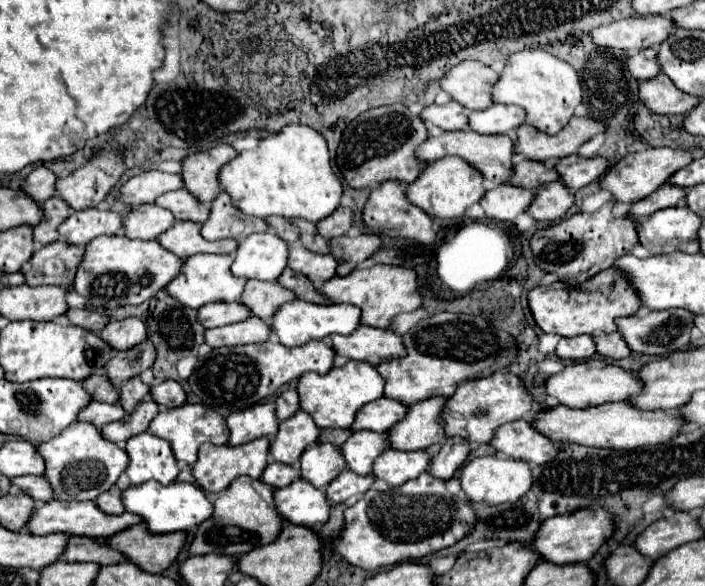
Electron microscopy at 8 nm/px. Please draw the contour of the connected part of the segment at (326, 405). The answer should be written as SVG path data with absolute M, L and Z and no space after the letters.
M354 362L340 368L332 368L328 374L316 374L308 372L298 382L298 394L300 394L300 408L312 414L318 428L350 428L356 420L356 412L372 402L382 398L384 394L384 380L376 366L368 362Z

